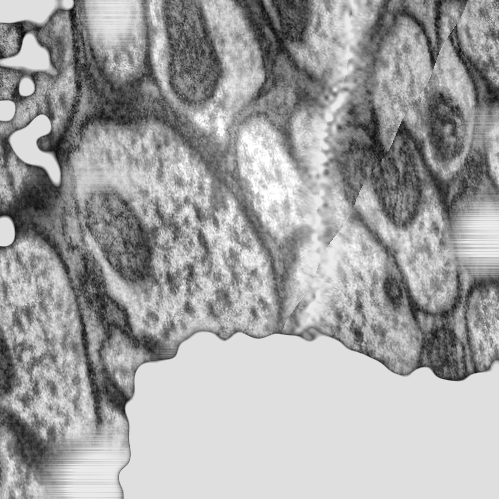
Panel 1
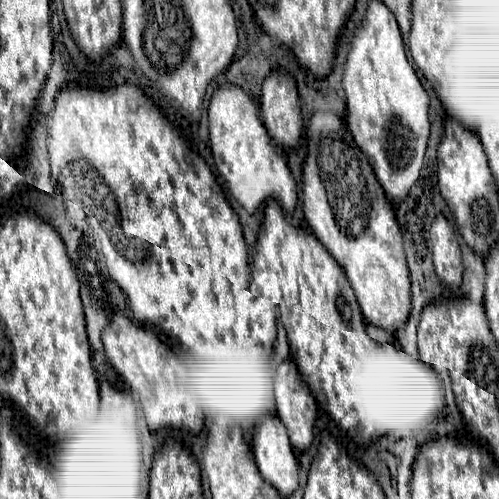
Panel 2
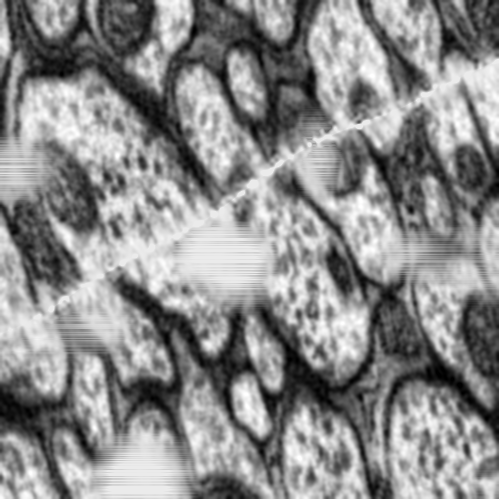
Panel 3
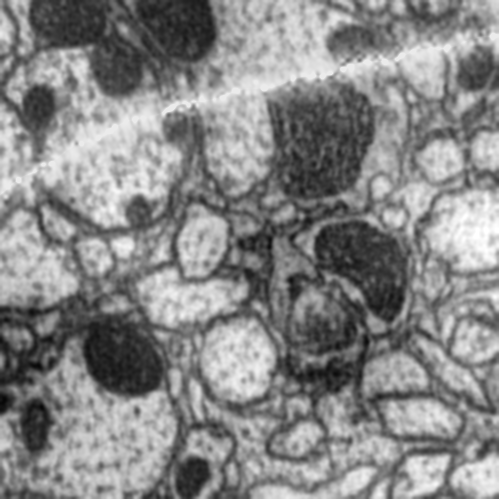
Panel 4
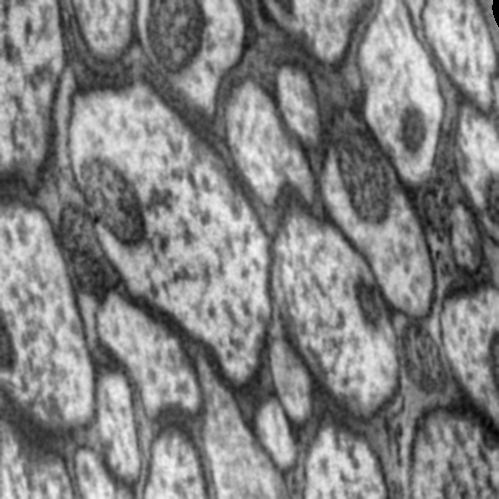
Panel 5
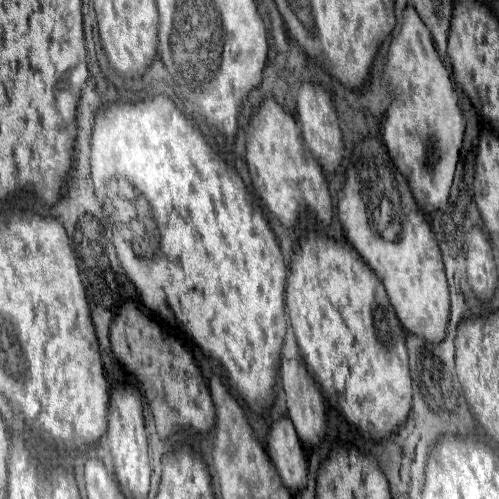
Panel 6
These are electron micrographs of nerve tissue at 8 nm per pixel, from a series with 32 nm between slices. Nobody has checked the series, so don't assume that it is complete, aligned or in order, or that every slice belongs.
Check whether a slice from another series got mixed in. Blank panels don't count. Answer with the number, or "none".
4

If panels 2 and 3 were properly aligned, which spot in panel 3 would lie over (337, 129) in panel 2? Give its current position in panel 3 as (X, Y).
(302, 97)

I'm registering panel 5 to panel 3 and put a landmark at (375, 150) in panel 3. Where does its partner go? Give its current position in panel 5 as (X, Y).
(405, 180)

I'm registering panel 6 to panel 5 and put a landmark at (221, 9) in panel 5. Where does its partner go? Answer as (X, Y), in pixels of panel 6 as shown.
(245, 26)

